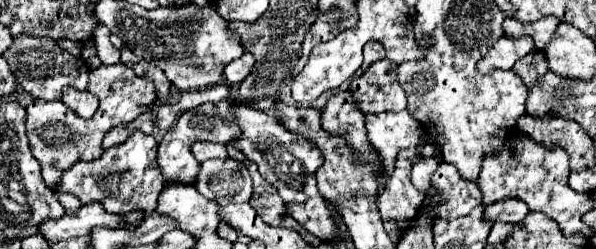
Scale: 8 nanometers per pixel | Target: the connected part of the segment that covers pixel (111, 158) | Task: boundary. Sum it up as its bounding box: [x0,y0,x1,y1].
[57,131,163,215]

